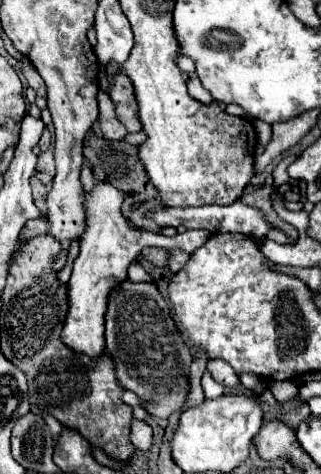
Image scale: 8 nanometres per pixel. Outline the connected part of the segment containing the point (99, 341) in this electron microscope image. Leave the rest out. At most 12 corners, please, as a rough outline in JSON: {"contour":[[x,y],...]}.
{"contour":[[85,193],[63,343],[97,357],[109,293],[151,247],[193,253],[211,233],[129,229],[123,193]]}

